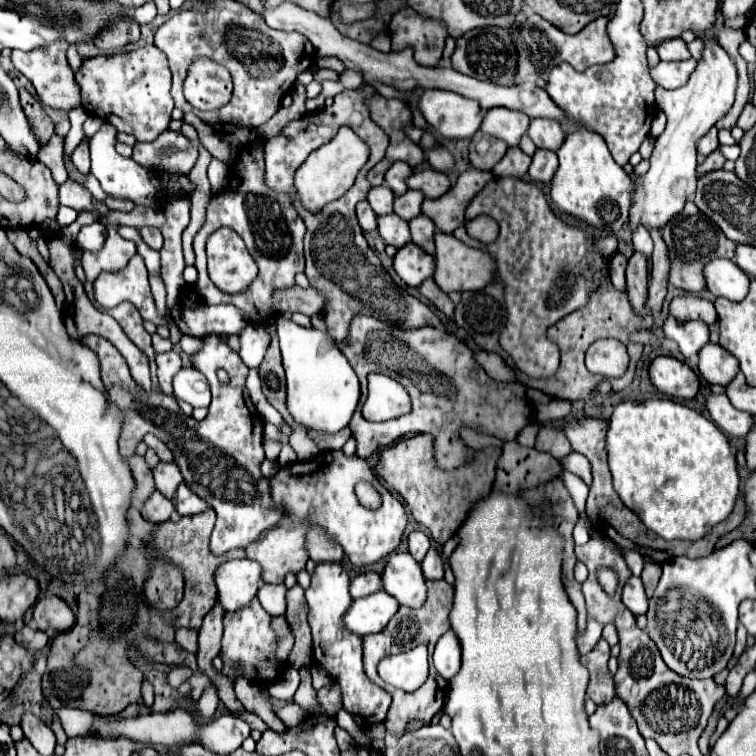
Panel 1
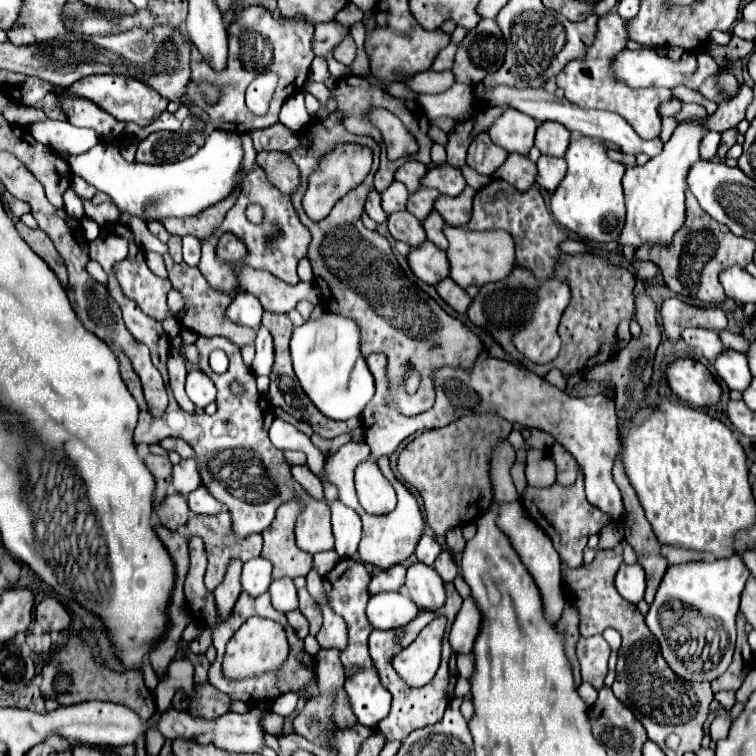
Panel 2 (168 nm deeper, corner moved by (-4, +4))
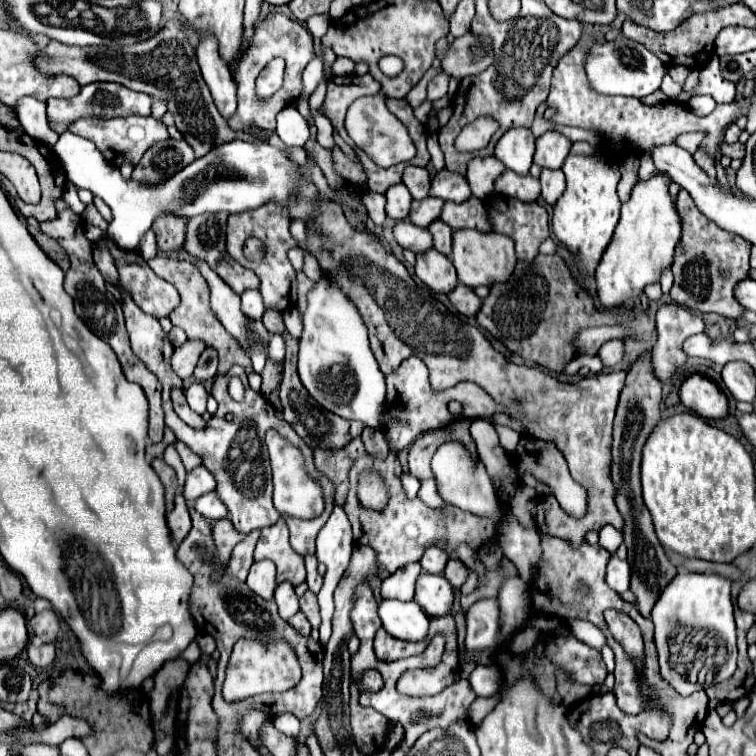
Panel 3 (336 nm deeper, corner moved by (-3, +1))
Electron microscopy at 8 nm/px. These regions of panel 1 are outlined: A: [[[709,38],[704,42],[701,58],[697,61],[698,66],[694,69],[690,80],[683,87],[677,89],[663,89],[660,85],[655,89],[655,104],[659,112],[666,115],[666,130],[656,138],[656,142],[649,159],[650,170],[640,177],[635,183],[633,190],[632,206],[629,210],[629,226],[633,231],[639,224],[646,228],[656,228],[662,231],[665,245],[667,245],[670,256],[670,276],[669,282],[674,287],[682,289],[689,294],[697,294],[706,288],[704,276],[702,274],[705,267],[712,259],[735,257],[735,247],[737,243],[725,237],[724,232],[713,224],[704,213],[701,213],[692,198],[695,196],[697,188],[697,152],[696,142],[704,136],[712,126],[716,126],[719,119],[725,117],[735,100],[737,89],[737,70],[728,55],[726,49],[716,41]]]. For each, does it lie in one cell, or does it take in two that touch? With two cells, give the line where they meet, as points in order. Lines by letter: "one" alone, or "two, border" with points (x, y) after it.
A: two, border (691, 199), (684, 204), (681, 210), (661, 230)

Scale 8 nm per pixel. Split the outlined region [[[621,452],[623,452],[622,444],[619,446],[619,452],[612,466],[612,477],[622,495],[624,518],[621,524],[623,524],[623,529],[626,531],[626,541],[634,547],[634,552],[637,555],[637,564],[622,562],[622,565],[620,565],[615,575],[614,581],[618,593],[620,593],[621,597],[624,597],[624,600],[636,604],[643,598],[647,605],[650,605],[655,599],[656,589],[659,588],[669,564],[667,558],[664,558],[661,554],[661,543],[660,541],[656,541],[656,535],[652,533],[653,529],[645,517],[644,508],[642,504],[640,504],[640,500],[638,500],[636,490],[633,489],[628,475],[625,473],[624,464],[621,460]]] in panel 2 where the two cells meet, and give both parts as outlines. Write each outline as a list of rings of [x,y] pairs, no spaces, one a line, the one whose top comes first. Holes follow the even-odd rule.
[[[622,444],[619,446],[619,452],[615,457],[615,461],[612,466],[612,477],[614,483],[618,486],[620,493],[622,495],[622,501],[624,505],[624,518],[621,521],[623,524],[623,529],[626,531],[626,541],[634,547],[634,552],[637,555],[637,564],[642,566],[642,569],[645,571],[645,595],[643,597],[647,605],[650,605],[654,601],[657,590],[660,586],[664,574],[668,570],[668,560],[664,558],[661,554],[661,543],[656,541],[656,535],[652,533],[652,527],[648,522],[648,519],[645,517],[645,512],[640,500],[638,500],[636,490],[633,489],[633,486],[628,479],[628,475],[625,473],[624,464],[621,460],[621,452],[623,452]]]
[[[622,562],[614,581],[618,593],[630,603],[638,603],[645,595],[645,571],[641,565]]]

